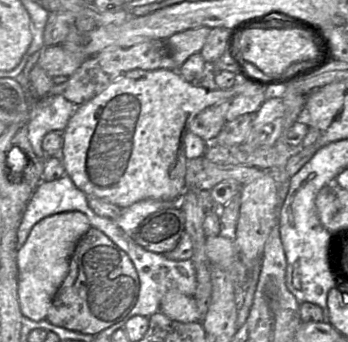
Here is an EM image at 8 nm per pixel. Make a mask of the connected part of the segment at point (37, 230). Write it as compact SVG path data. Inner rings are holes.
M80 211L58 213L37 223L25 244L18 249L18 301L22 315L32 321L45 320L50 304L69 272L70 259L78 241L91 229L88 217Z

